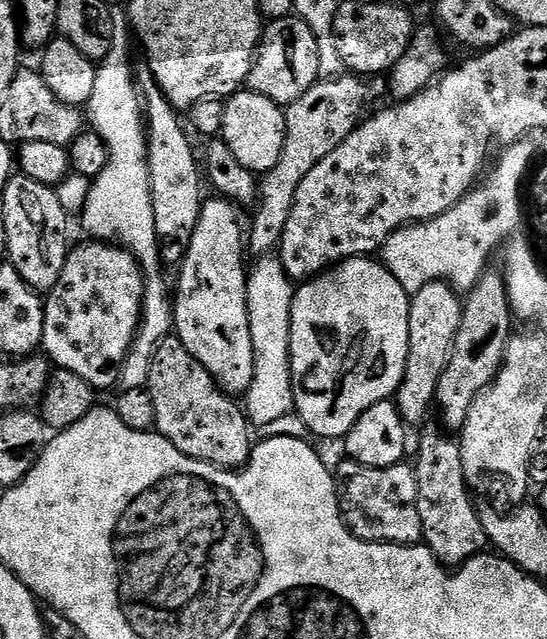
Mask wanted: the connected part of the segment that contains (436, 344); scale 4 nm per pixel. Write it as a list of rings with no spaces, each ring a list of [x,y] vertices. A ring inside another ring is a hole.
[[[446,282],[426,284],[426,288],[411,295],[410,301],[410,348],[406,372],[396,389],[394,401],[404,423],[415,428],[425,421],[423,418],[427,416],[428,409],[433,409],[438,380],[442,380],[442,372],[452,355],[464,308],[461,295]]]

